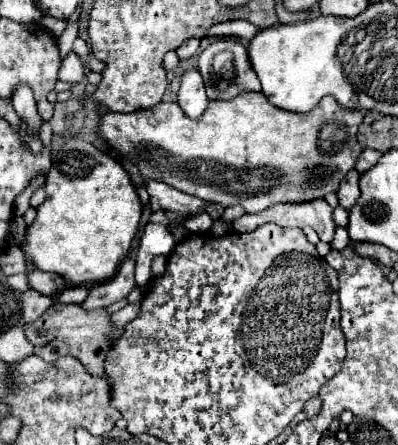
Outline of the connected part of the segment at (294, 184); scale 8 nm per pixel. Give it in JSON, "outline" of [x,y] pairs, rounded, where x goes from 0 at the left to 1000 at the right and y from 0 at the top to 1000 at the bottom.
{"outline":[[[616,207],[585,225],[530,225],[500,270],[470,265],[445,229],[399,229],[384,243],[324,256],[269,252],[249,261],[244,301],[264,315],[269,337],[349,378],[359,404],[349,445],[364,458],[374,454],[369,409],[399,404],[515,454],[545,454],[560,467],[601,458],[616,476],[661,476],[661,467],[676,467],[681,458],[761,458],[847,431],[857,404],[867,404],[872,387],[892,378],[892,364],[907,351],[907,328],[897,319],[897,288],[907,274],[912,252],[862,243],[832,216],[812,220],[781,252],[741,256],[691,243],[656,207]]]}

